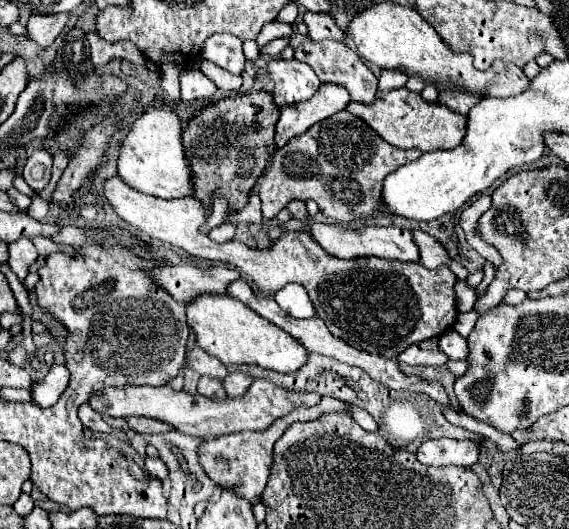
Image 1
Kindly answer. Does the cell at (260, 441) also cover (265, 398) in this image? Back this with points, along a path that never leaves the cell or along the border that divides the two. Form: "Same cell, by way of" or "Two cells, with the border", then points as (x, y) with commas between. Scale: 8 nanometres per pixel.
Two cells, with the border (204, 439), (244, 431), (265, 431), (281, 416), (291, 413), (295, 408), (314, 406), (319, 403), (322, 397)

